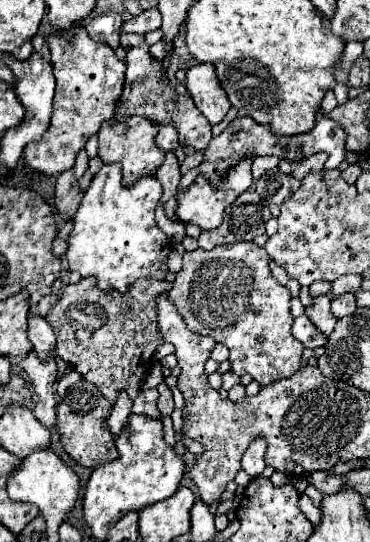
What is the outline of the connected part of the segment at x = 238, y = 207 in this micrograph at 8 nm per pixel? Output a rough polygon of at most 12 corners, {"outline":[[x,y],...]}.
{"outline":[[249,188],[227,208],[223,226],[201,232],[199,248],[251,242],[265,234],[267,204]]}

